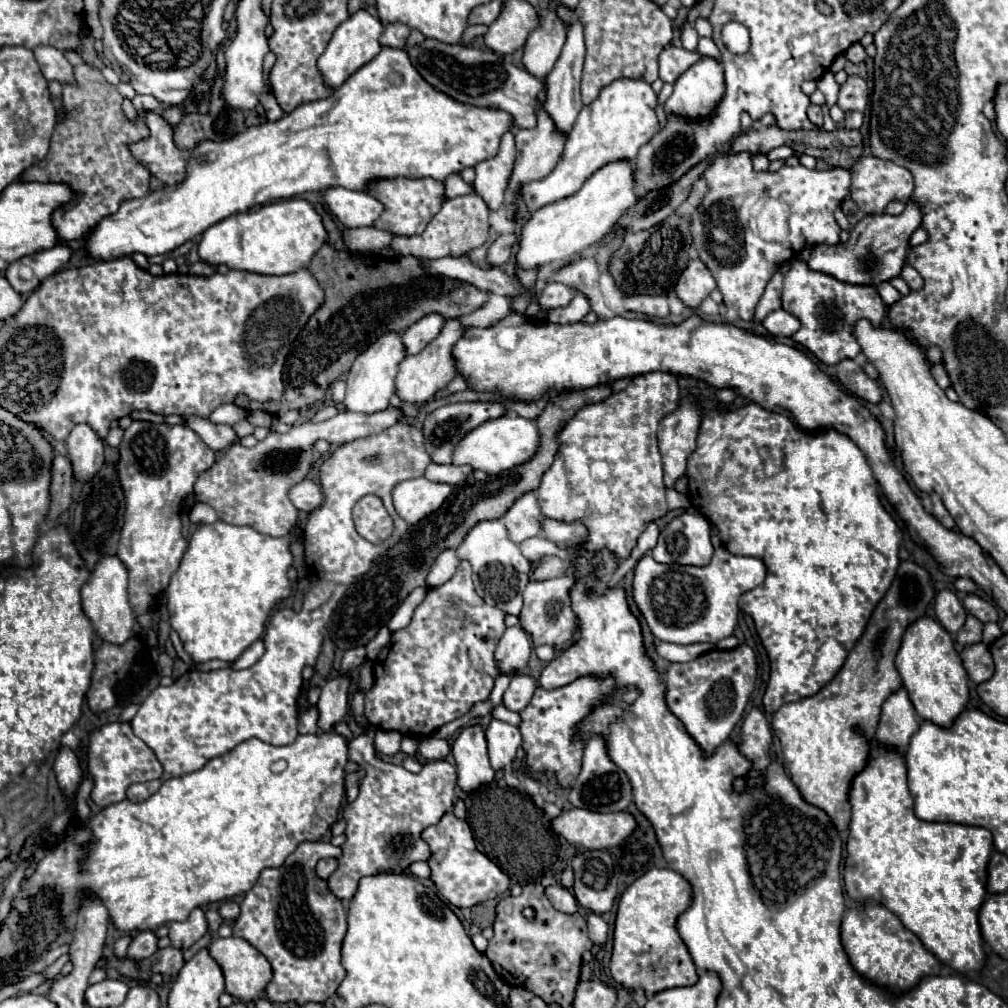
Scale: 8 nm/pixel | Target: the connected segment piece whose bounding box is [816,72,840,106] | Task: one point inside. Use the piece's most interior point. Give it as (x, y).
(827, 85)

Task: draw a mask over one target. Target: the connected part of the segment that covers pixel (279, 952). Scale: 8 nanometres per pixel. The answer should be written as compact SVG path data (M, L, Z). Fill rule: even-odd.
M302 842L286 860L286 866L262 870L254 888L244 896L240 904L240 918L234 922L234 936L250 942L272 966L272 980L266 986L270 1002L326 1002L334 996L336 988L346 976L346 970L340 966L340 948L346 936L346 912L342 900L338 900L328 888L326 880L318 878L314 868L316 862L324 856L340 856L340 848L330 842Z

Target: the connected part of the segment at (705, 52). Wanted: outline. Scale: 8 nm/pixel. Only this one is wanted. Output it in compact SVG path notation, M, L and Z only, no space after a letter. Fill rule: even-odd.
M700 38L700 42L698 42L698 54L700 56L712 56L712 58L720 60L720 52L718 52L716 44L710 38Z

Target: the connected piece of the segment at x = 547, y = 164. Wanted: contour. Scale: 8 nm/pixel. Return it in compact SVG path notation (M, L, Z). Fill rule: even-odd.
M542 90L538 94L538 104L536 104L536 128L532 130L514 130L516 134L516 148L518 148L518 160L514 166L514 176L510 178L510 192L516 192L522 184L530 182L530 180L542 180L546 178L552 168L558 164L564 144L566 144L566 134L560 132L552 120L552 116L544 110L544 102L546 102L546 90Z

